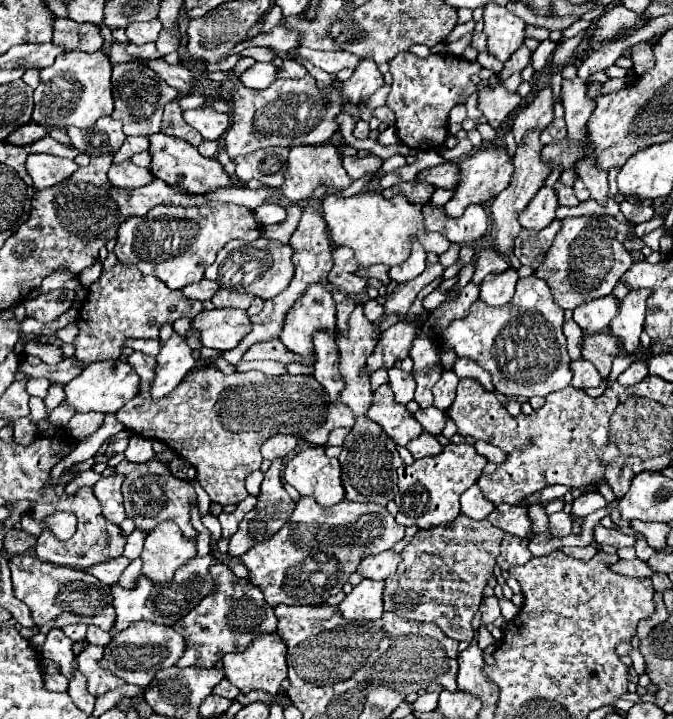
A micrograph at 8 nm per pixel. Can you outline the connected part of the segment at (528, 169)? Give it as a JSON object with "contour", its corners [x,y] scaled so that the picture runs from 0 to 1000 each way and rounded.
{"contour":[[[786,184],[777,195],[777,200],[768,206],[765,217],[762,217],[762,231],[765,231],[765,239],[762,239],[762,250],[759,256],[733,278],[730,284],[730,306],[733,306],[733,314],[730,314],[730,331],[736,337],[736,348],[744,350],[750,359],[756,356],[756,348],[765,345],[765,331],[771,328],[771,323],[777,320],[777,314],[771,312],[771,298],[774,292],[786,284],[786,278],[798,270],[798,264],[807,259],[810,248],[816,245],[816,231],[804,225],[804,195],[801,195],[801,184]]]}

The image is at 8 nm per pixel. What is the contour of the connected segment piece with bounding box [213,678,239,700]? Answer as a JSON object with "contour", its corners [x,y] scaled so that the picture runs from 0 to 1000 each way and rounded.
{"contour":[[[331,943],[331,946],[316,957],[316,965],[322,965],[322,968],[334,968],[334,971],[340,971],[340,974],[349,974],[352,965],[355,965],[355,960]]]}

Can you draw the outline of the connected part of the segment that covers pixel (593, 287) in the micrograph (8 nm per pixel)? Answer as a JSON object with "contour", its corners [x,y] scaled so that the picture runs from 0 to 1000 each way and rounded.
{"contour":[[[860,300],[837,306],[837,317],[825,328],[825,337],[816,350],[810,353],[807,367],[795,376],[795,384],[807,387],[816,395],[822,417],[837,431],[854,431],[860,423],[905,412],[923,381],[938,367],[938,353],[914,331],[908,314],[875,300]]]}

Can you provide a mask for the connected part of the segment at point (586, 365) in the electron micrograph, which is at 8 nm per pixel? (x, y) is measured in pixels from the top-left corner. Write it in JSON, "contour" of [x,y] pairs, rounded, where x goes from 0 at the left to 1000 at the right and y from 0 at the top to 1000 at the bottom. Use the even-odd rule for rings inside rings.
{"contour":[[[872,501],[848,503],[848,517],[851,517],[848,537],[854,537],[854,540],[878,540],[878,537],[890,537],[896,531],[887,512]]]}

